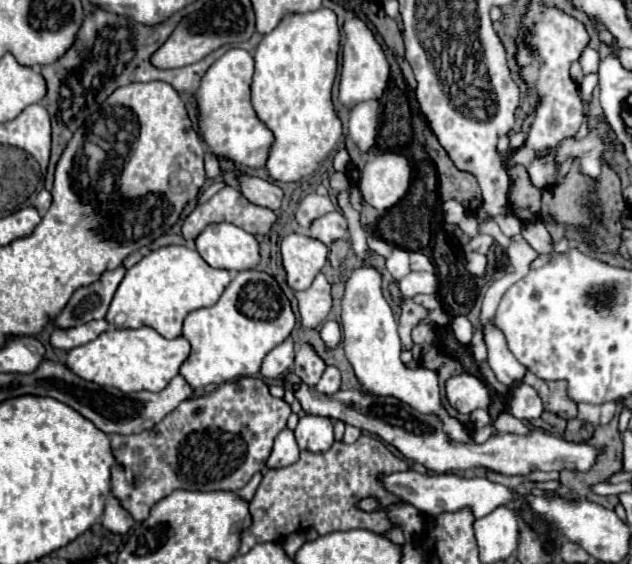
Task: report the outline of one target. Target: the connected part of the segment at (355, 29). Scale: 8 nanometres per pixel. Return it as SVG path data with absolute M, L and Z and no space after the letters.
M357 16L347 18L343 22L343 32L345 32L345 44L343 44L343 68L339 80L339 100L347 106L355 106L361 100L381 98L383 90L387 88L387 80L391 72L381 44L377 42L369 26Z

